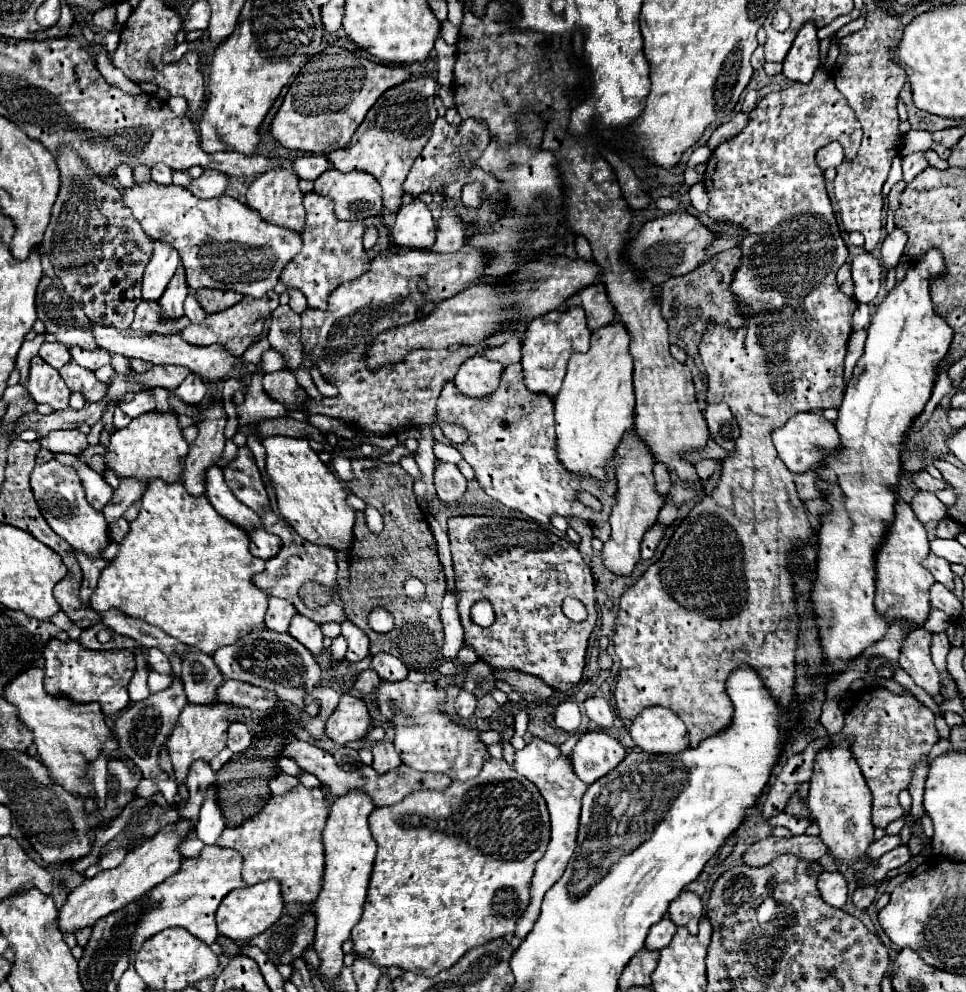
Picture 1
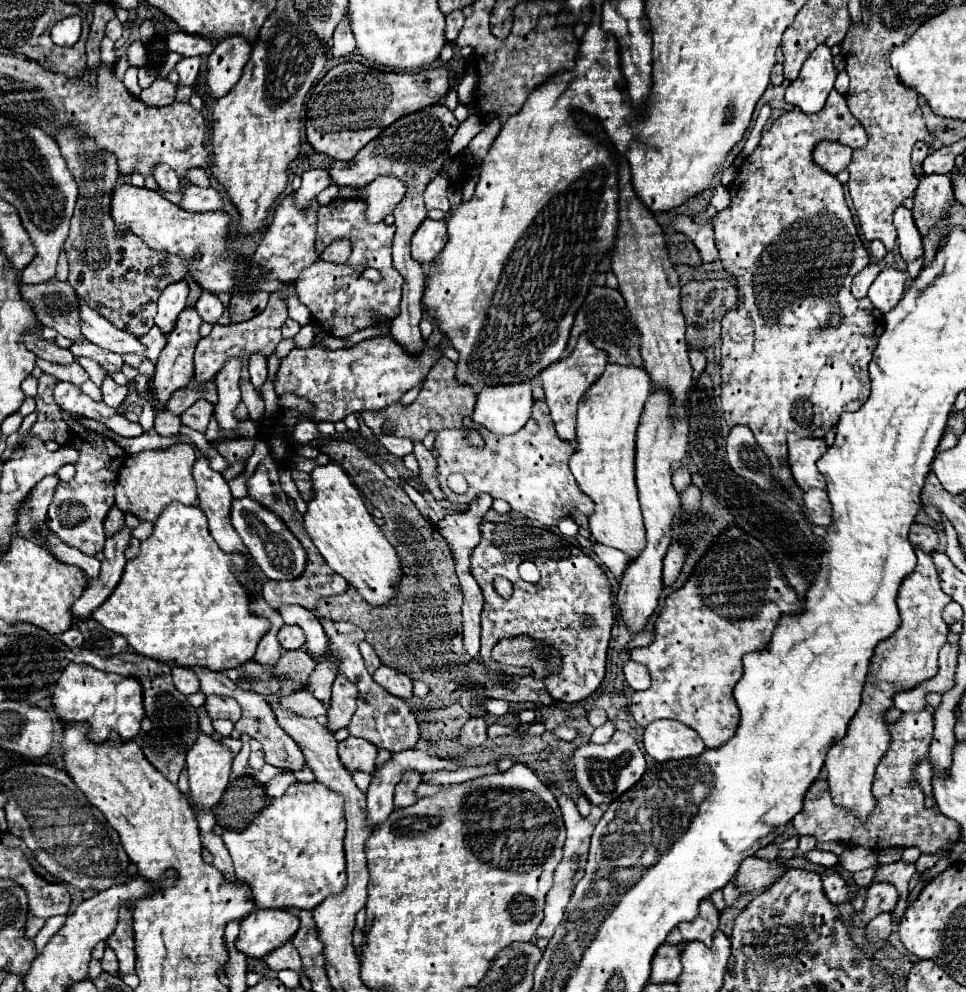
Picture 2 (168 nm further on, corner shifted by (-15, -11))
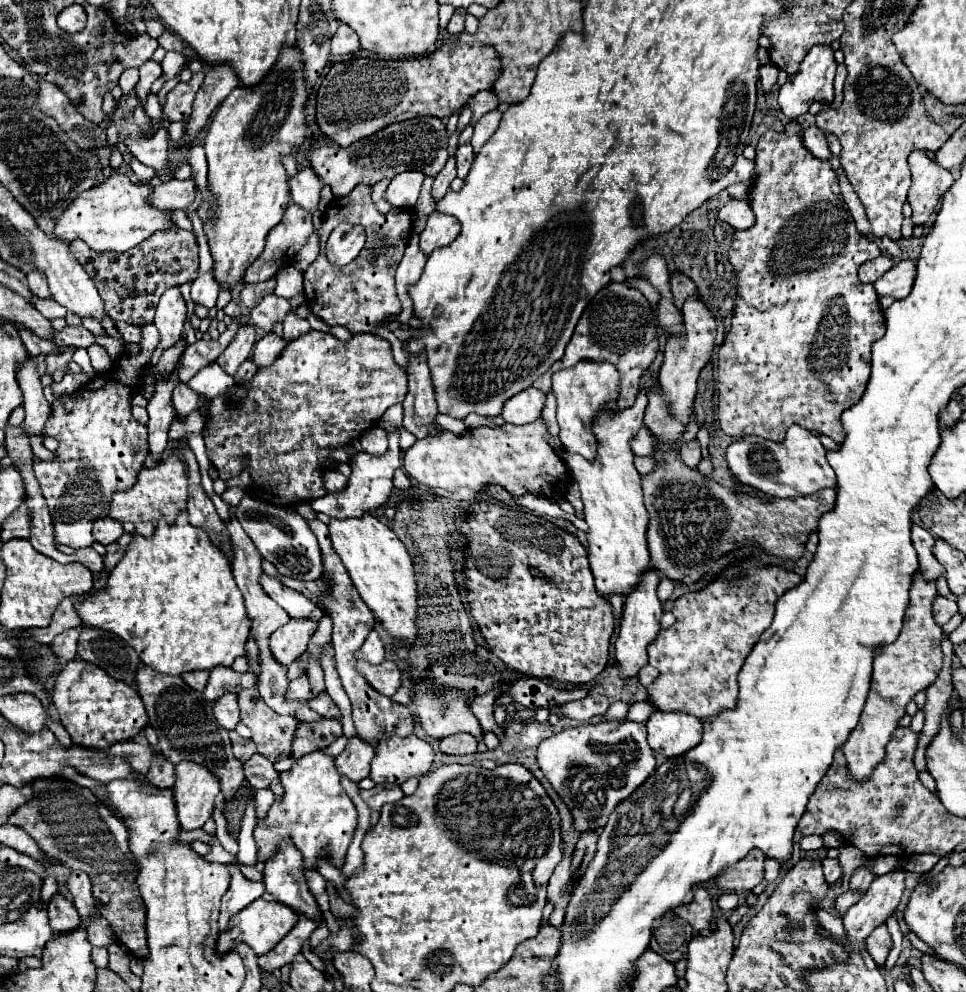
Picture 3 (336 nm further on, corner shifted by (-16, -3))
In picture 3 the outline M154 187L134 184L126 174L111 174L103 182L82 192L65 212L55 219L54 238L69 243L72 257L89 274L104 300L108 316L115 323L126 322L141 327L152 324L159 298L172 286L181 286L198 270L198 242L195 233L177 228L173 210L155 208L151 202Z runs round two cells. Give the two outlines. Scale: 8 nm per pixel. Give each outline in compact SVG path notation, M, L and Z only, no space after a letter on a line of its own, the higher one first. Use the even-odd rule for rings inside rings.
M111 174L103 182L82 192L65 212L55 219L54 238L64 243L83 240L97 252L126 252L155 232L166 232L177 227L173 210L155 208L151 202L154 187L134 184L126 174Z
M186 229L155 232L126 252L97 252L83 240L72 240L69 249L89 274L104 300L108 316L115 323L126 322L141 327L152 324L159 298L172 286L181 286L198 270L198 242L195 233Z

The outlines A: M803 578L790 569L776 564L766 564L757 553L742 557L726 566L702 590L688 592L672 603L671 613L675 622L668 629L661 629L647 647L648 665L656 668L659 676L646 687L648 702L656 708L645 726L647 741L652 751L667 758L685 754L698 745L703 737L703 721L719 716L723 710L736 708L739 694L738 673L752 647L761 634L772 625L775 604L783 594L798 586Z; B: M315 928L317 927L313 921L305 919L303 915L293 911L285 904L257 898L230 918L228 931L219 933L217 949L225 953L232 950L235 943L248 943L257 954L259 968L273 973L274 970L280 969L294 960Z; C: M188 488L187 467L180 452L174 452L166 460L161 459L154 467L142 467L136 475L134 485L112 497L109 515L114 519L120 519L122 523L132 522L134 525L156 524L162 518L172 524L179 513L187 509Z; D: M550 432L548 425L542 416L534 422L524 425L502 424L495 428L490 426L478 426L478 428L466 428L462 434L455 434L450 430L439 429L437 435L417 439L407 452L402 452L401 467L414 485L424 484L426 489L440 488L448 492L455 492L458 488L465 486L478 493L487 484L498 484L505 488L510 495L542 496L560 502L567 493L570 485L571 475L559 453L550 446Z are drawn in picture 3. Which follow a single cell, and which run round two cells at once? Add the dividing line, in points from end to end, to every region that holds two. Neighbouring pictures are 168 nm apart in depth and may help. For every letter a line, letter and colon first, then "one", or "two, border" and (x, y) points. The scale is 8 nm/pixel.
A: two, border (656, 710), (681, 711), (694, 715), (702, 721)
B: two, border (300, 914), (297, 922), (268, 951), (257, 955)
C: one
D: one

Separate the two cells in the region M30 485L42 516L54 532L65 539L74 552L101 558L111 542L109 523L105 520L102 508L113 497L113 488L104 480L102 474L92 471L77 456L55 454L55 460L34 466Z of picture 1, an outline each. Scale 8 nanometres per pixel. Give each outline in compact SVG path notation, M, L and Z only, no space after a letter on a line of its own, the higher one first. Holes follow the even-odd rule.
M55 454L55 461L74 468L83 485L88 503L93 509L102 511L113 497L113 488L104 480L102 474L92 471L88 464L70 454Z
M55 460L36 464L30 476L30 485L42 516L54 532L65 539L74 552L92 558L101 558L111 542L109 523L105 520L103 511L93 509L88 503L83 485L74 468Z

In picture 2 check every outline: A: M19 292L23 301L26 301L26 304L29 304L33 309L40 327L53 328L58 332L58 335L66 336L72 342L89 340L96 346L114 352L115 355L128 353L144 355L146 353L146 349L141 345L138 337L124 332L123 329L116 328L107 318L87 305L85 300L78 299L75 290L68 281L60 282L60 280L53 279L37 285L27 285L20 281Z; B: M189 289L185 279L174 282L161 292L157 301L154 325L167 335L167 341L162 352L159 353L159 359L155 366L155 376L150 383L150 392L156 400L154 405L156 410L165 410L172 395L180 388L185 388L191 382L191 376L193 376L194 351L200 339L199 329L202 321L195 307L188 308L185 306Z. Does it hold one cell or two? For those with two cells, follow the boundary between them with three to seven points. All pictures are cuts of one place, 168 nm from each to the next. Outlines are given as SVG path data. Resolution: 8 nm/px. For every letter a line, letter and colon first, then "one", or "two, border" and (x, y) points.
A: two, border (78, 299), (79, 328), (84, 338)
B: two, border (185, 306), (179, 313), (174, 328), (169, 335)

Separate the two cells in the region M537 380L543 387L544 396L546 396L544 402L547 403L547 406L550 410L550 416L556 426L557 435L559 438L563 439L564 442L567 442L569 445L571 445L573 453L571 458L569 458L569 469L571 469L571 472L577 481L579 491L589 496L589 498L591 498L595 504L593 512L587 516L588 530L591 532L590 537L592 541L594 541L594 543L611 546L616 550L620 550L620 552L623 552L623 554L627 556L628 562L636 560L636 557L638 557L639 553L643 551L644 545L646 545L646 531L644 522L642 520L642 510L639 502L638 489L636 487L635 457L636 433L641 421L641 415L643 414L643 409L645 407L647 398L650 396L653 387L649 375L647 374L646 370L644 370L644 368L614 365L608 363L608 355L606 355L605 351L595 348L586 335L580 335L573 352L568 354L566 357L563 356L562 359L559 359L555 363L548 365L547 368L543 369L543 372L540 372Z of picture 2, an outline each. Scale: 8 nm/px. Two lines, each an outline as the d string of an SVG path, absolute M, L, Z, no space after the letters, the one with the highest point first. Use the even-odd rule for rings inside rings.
M580 335L575 349L573 349L571 354L568 354L566 357L563 356L562 359L548 365L548 367L543 369L543 372L540 372L537 377L539 384L543 387L544 396L546 396L544 402L547 403L550 410L550 416L556 426L557 435L559 438L563 439L564 442L571 445L573 452L578 449L576 420L579 401L584 398L584 394L588 392L588 388L591 388L591 386L595 384L596 380L599 379L599 377L605 372L607 364L608 355L606 355L605 351L595 348L586 335Z
M607 364L605 372L579 401L576 432L578 449L569 458L579 491L589 496L595 508L587 516L594 543L623 552L627 561L636 560L646 545L635 477L636 433L652 383L644 368Z

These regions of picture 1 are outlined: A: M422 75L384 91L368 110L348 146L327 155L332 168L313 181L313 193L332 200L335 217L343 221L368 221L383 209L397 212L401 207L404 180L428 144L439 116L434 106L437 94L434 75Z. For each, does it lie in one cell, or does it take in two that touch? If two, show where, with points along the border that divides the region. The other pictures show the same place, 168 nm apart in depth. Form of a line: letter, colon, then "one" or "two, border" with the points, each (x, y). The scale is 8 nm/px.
A: two, border (332, 167), (342, 172), (350, 170), (368, 172), (382, 189), (382, 206), (384, 208)

